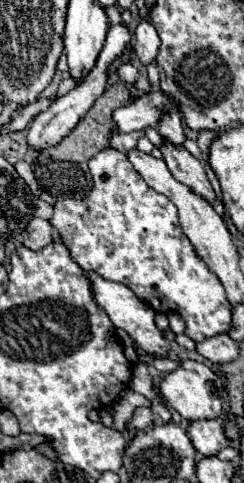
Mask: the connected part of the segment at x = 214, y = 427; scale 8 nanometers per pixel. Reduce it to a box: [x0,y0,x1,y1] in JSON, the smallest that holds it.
[188,420,226,456]

